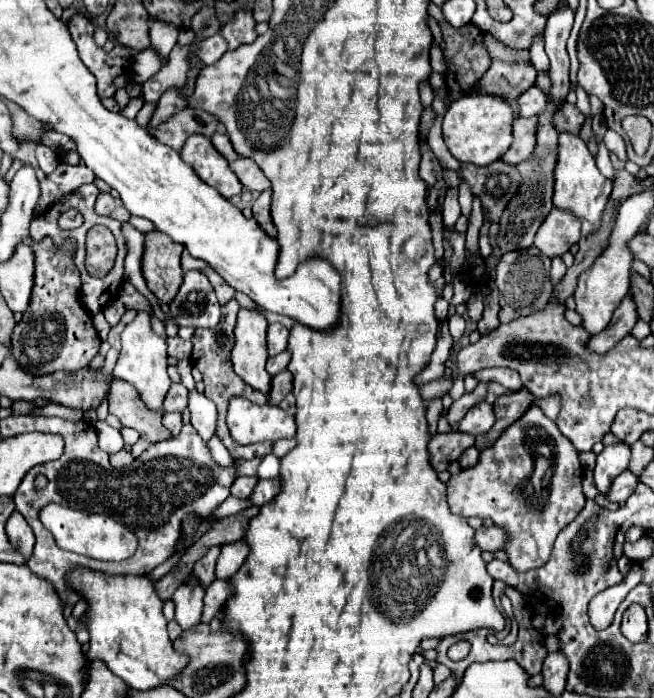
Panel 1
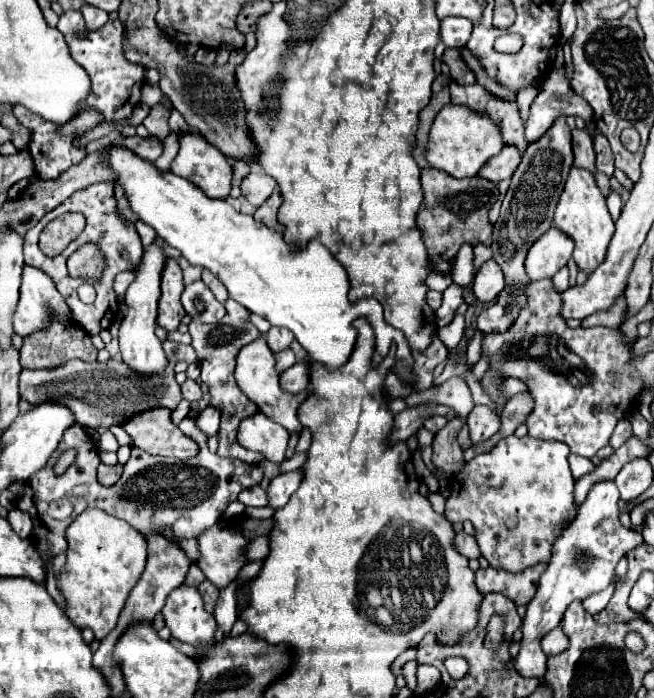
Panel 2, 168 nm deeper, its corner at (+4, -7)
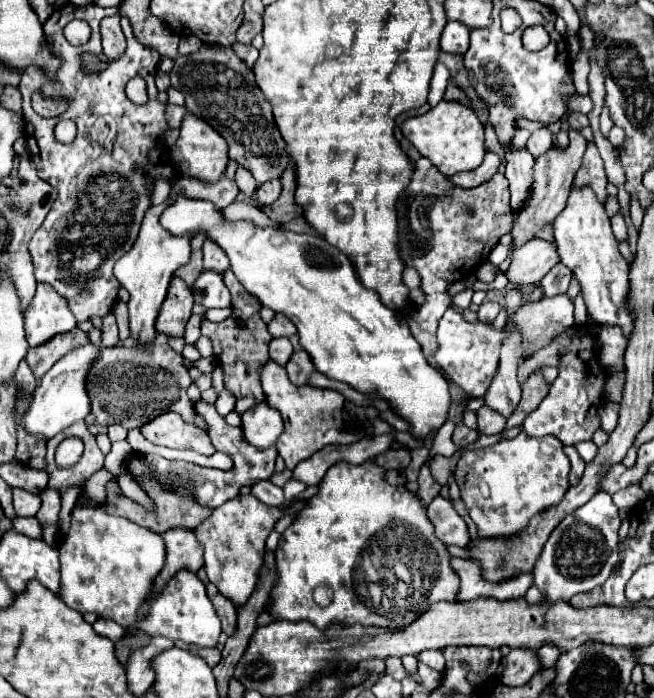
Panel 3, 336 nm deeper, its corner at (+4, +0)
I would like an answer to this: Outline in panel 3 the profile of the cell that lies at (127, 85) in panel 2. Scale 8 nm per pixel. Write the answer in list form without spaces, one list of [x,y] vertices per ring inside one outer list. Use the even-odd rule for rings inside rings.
[[[67,3],[53,11],[43,23],[43,31],[49,49],[61,57],[59,71],[49,79],[41,67],[29,65],[21,77],[19,89],[23,93],[25,137],[29,141],[31,159],[37,165],[39,177],[57,191],[57,199],[41,229],[31,237],[29,253],[37,281],[49,283],[63,299],[67,299],[77,321],[89,321],[91,315],[105,317],[117,301],[121,283],[113,275],[113,265],[133,247],[143,215],[151,207],[155,181],[165,179],[173,183],[177,179],[169,149],[161,141],[163,133],[169,129],[165,119],[167,103],[157,101],[159,91],[155,87],[161,55],[135,39],[131,21],[121,15],[119,7],[103,9],[95,3],[75,7],[73,3]],[[107,15],[121,17],[121,29],[127,37],[127,49],[119,59],[105,59],[101,51],[99,23]],[[73,19],[83,19],[91,27],[91,39],[85,45],[73,47],[63,35],[63,27]],[[85,51],[99,55],[107,63],[107,69],[97,75],[83,73],[81,53]],[[133,77],[143,77],[147,81],[149,101],[145,105],[133,105],[125,95],[125,85]],[[35,91],[43,91],[49,97],[69,99],[69,109],[53,119],[37,115],[31,107],[31,95]],[[61,119],[71,119],[77,125],[77,135],[71,143],[55,139],[55,125]],[[81,291],[89,291],[91,297],[83,299]]]

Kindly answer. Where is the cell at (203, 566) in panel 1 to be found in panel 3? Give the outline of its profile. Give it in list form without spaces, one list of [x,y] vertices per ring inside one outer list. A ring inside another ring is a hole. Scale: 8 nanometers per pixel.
[[[211,583],[207,585],[207,595],[209,595],[211,603],[215,605],[215,611],[217,611],[219,619],[221,619],[223,633],[227,633],[227,637],[235,635],[235,631],[237,631],[237,609],[235,609],[235,605],[227,597],[223,597],[217,591],[217,587],[211,585]]]

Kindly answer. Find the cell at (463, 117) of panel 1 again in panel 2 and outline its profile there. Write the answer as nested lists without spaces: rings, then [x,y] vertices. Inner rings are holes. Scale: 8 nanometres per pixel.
[[[447,104],[437,114],[431,132],[429,132],[429,144],[427,144],[427,160],[433,168],[445,170],[455,178],[467,178],[475,176],[479,168],[493,156],[501,152],[505,146],[501,128],[491,120],[489,114],[469,110],[465,106]]]

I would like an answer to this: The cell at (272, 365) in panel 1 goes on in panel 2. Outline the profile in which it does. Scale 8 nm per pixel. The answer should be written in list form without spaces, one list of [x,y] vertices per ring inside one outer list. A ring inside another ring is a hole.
[[[283,350],[283,352],[277,352],[275,354],[275,360],[277,360],[277,364],[275,364],[275,370],[281,374],[281,372],[285,372],[287,368],[291,368],[297,360],[295,360],[295,354],[291,352],[291,350]]]

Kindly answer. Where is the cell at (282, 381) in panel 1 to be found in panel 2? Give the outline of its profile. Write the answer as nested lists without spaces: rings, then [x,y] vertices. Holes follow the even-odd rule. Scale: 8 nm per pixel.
[[[297,362],[295,366],[291,366],[289,370],[285,370],[279,376],[279,384],[285,392],[289,394],[299,394],[303,390],[307,390],[307,378],[309,378],[309,370],[307,370],[307,362]]]

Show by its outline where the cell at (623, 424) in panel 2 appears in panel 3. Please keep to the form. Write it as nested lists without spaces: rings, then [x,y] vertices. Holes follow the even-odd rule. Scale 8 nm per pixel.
[[[603,403],[601,407],[601,429],[605,433],[611,433],[617,425],[617,413],[619,413],[619,405],[617,403]]]

